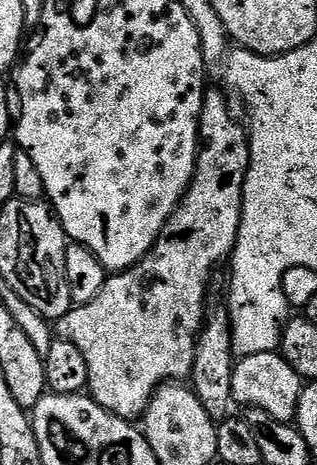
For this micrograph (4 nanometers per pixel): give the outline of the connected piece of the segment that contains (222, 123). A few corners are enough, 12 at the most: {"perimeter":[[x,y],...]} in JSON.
{"perimeter":[[205,92],[156,246],[54,325],[92,400],[143,418],[191,378],[238,239],[250,137]]}

